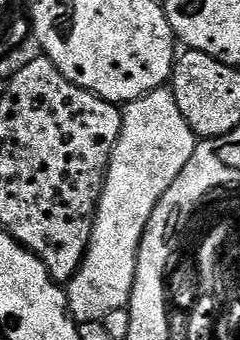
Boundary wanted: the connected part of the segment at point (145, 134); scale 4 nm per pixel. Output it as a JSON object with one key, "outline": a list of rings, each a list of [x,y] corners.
{"outline":[[[163,88],[153,90],[144,96],[140,96],[136,100],[125,103],[122,110],[122,135],[118,138],[116,148],[110,157],[110,168],[106,171],[106,183],[98,196],[98,204],[94,211],[94,231],[92,232],[92,240],[88,244],[88,252],[82,261],[82,267],[76,272],[76,276],[72,276],[70,282],[65,283],[64,289],[66,296],[70,300],[70,314],[76,320],[87,318],[88,321],[97,323],[99,320],[106,318],[108,312],[116,312],[116,308],[127,308],[130,304],[132,296],[132,284],[136,280],[136,264],[138,263],[138,249],[140,248],[140,240],[144,236],[144,228],[148,224],[148,220],[152,216],[152,212],[156,208],[156,204],[164,196],[164,192],[168,192],[168,188],[172,184],[172,180],[176,180],[176,176],[180,176],[180,172],[184,172],[184,168],[188,164],[188,160],[192,160],[192,152],[196,145],[196,135],[192,132],[192,128],[188,128],[188,120],[184,120],[184,112],[180,112],[180,104],[176,104],[173,89]]]}

